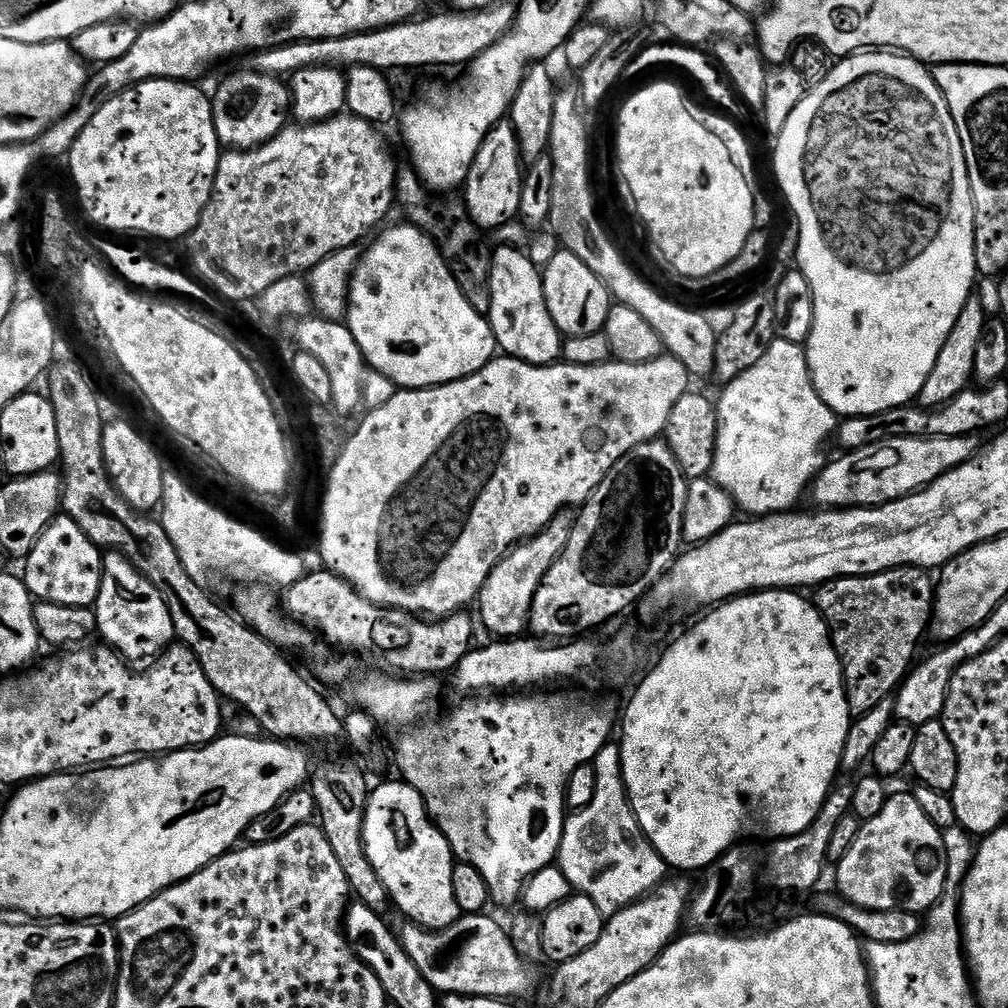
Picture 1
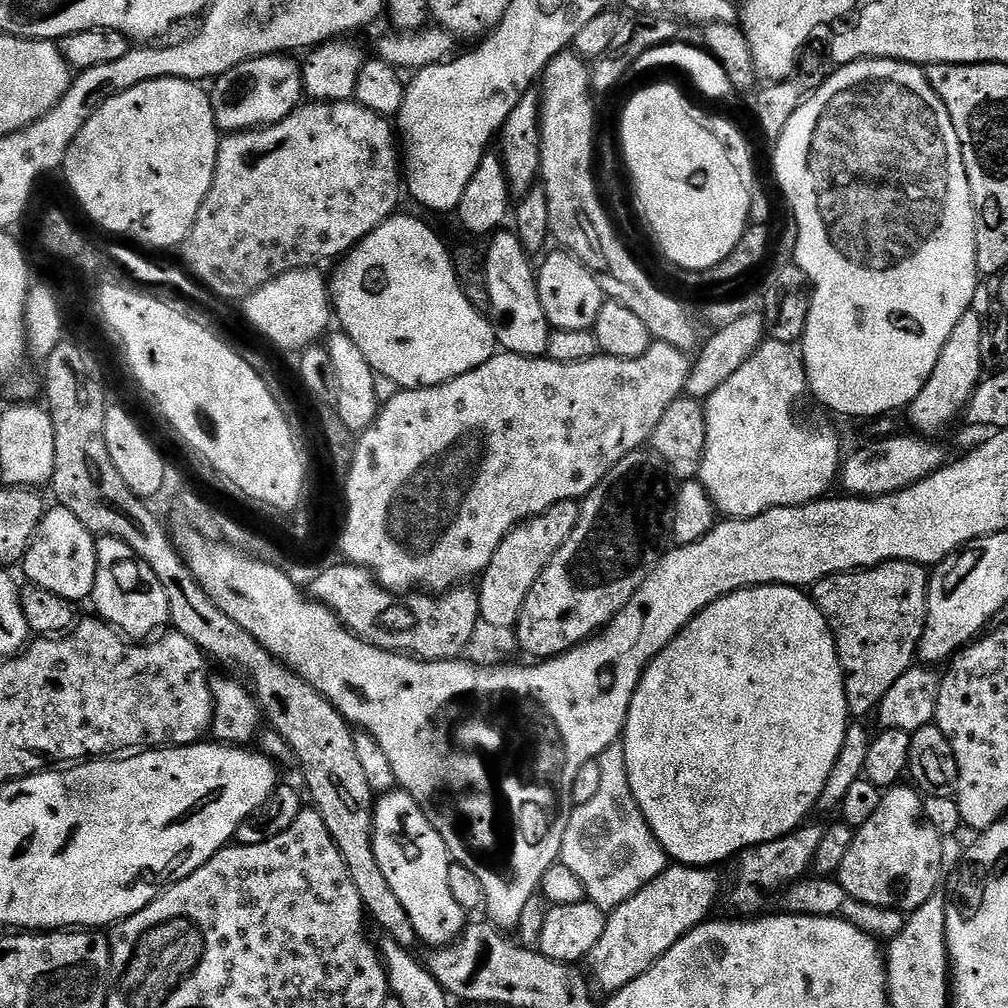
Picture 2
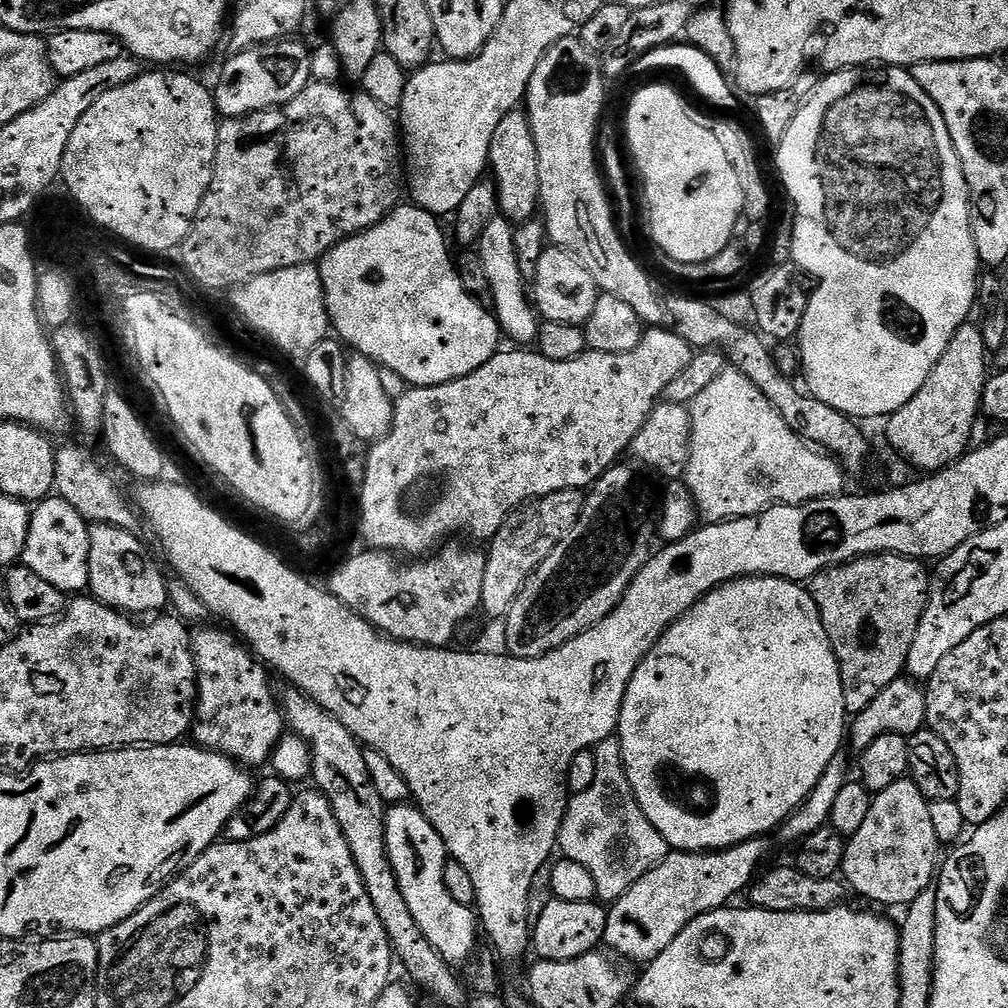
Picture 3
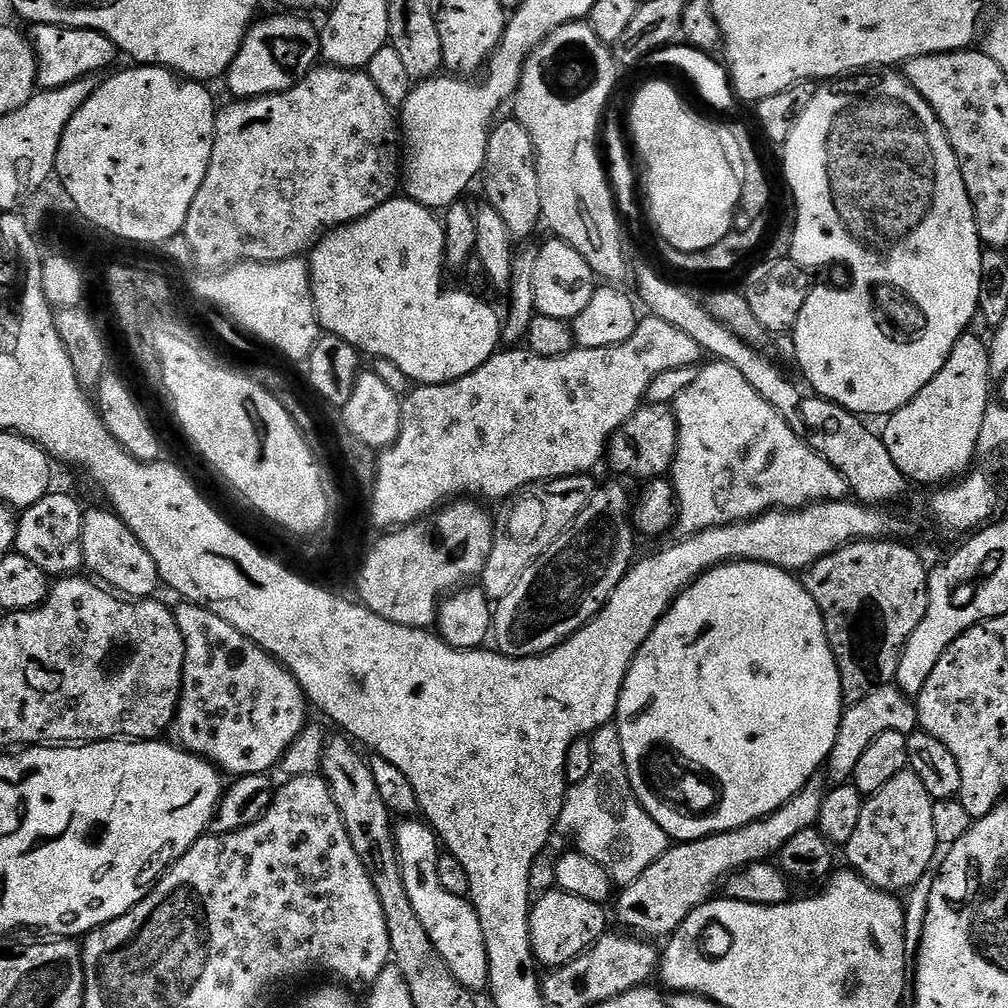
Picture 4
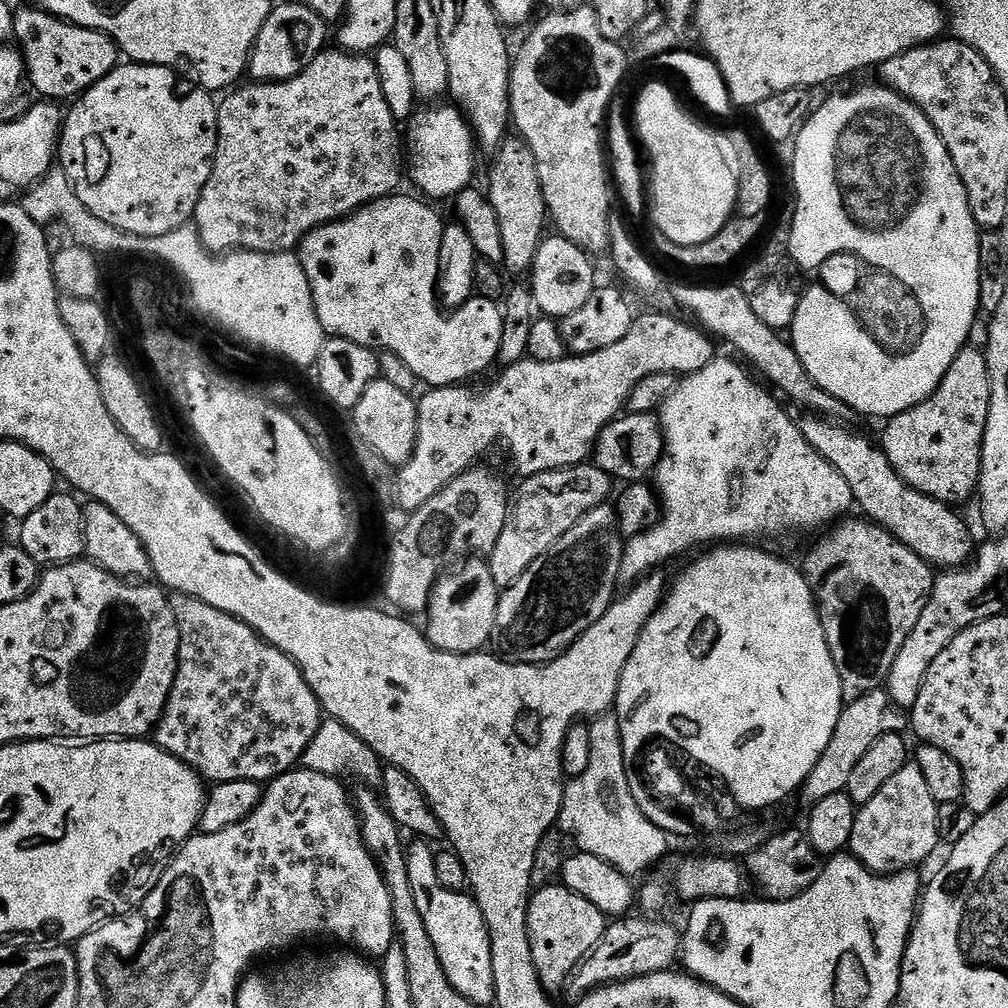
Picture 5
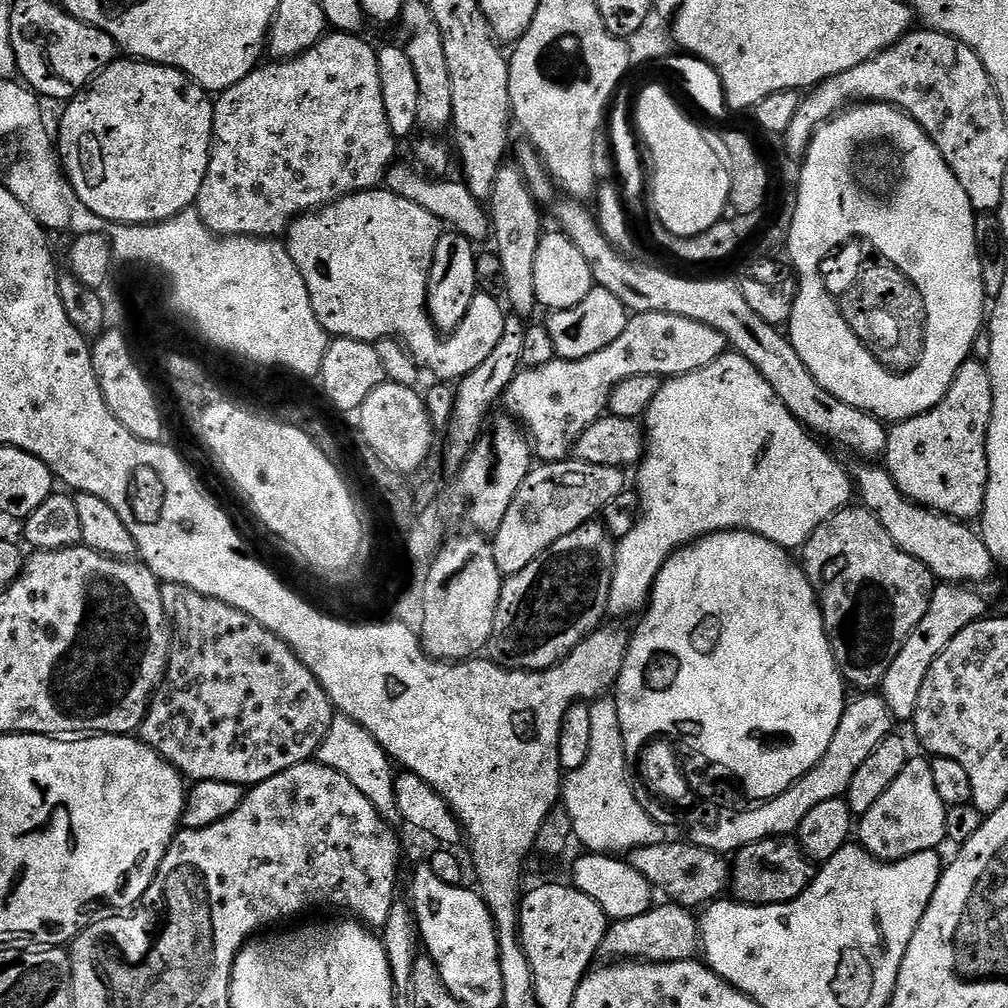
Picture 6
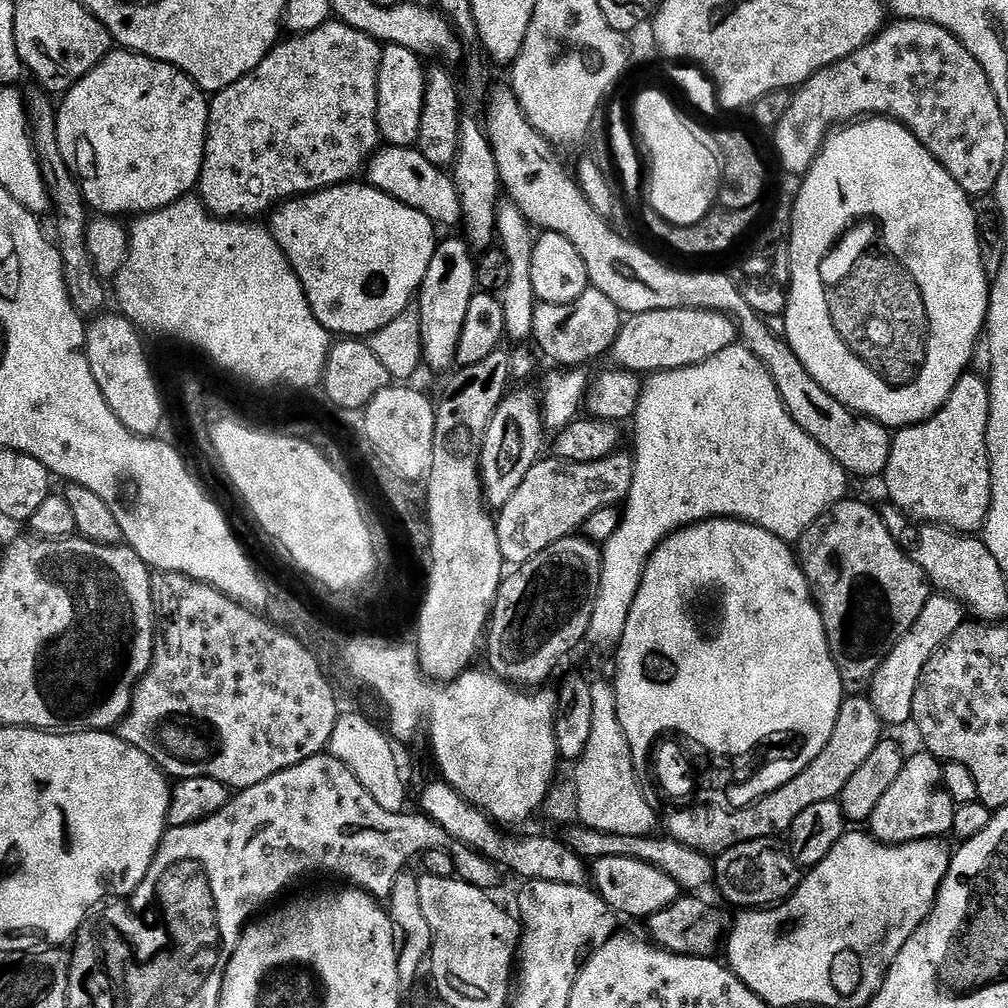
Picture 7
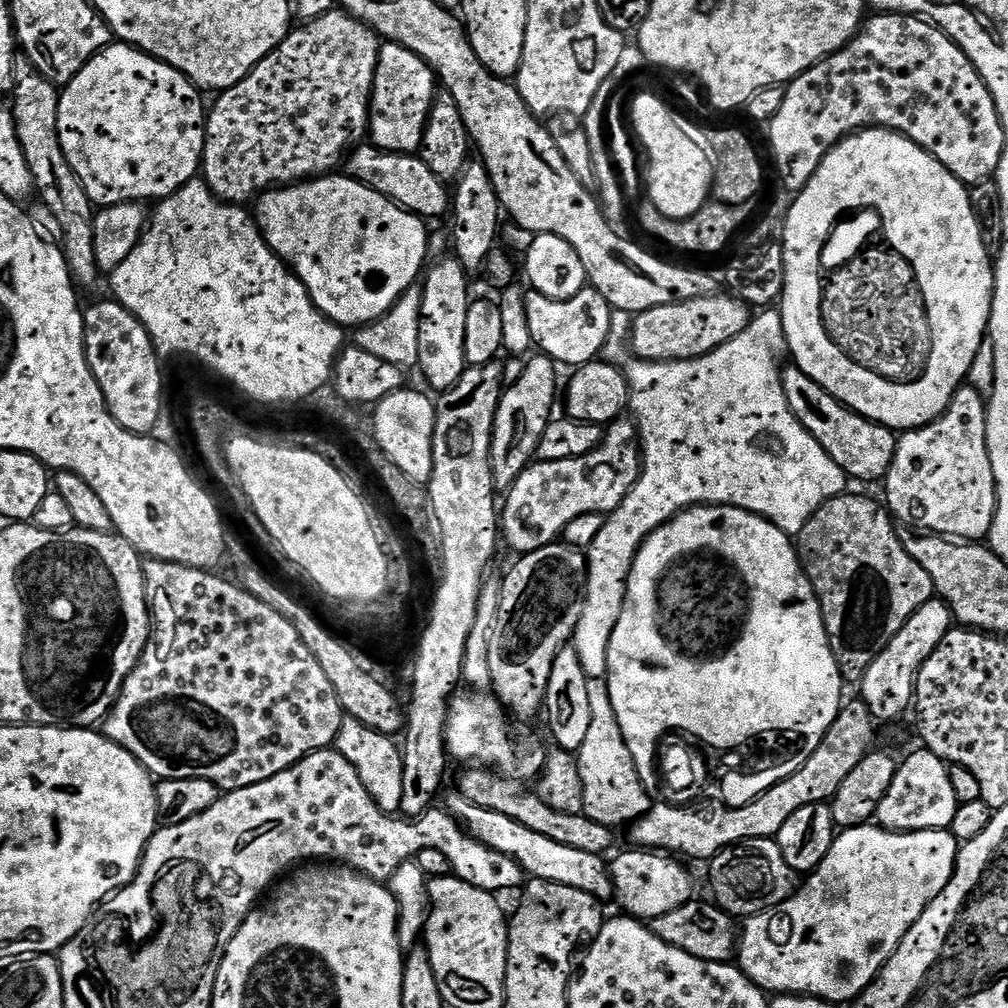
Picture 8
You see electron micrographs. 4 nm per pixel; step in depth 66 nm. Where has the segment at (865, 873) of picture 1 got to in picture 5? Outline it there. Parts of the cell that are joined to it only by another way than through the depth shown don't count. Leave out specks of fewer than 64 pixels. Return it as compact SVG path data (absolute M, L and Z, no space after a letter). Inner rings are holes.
M909 762L870 798L870 802L859 805L856 817L854 818L854 830L850 834L848 848L851 855L855 856L862 866L869 868L877 876L892 876L896 872L906 872L915 869L916 864L920 864L935 848L941 847L940 835L938 834L938 810L940 805L937 804L934 794L930 794L926 786L926 778L922 775L922 770L915 762Z

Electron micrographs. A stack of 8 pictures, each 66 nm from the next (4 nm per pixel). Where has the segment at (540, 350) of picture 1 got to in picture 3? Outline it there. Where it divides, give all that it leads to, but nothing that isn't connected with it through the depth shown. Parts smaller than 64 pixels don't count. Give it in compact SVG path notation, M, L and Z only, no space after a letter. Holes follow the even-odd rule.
M497 216L489 222L486 230L482 230L478 241L478 255L482 262L482 270L486 274L488 292L492 296L491 307L494 309L496 321L500 324L501 333L512 340L517 340L517 345L528 346L535 341L540 333L541 321L534 307L533 301L524 293L526 277L522 270L518 270L518 254L514 254L514 224Z

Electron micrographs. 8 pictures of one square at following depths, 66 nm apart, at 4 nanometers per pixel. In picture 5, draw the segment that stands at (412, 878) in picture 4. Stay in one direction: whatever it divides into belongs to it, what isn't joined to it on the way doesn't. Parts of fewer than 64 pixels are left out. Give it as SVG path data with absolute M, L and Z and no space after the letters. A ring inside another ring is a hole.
M416 842L407 853L410 886L414 886L414 902L418 902L422 922L426 922L426 931L434 942L434 950L438 950L450 986L474 1006L491 1005L496 999L494 962L490 962L490 933L482 918L482 910L471 895L438 886L438 878L432 869L434 852L427 847L431 848L427 843Z

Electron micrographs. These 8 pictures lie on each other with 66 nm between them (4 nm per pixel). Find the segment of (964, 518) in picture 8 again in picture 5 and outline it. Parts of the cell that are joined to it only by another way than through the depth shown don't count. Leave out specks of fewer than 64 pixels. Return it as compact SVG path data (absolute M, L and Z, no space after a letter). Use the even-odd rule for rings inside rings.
M964 347L954 358L946 378L934 390L930 398L923 400L918 406L906 410L902 414L891 417L884 428L882 449L886 458L890 458L890 466L914 490L926 494L943 504L960 506L963 500L973 499L980 486L980 459L982 458L982 442L986 434L986 418L990 414L990 370L986 366L986 358L979 348Z

